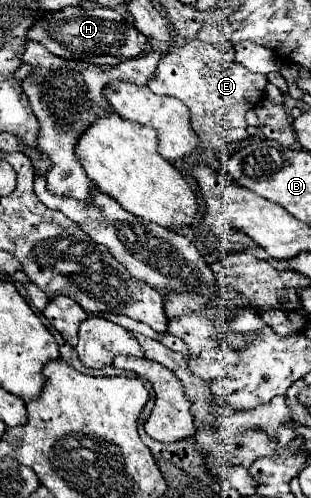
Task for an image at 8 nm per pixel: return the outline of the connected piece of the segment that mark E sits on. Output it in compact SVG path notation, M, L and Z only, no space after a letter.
M189 40L187 46L167 52L157 70L151 74L147 86L159 96L179 98L191 114L191 130L199 138L199 146L217 150L227 142L247 138L245 114L255 108L263 96L267 78L253 74L245 66L233 60L231 44L209 44L201 40Z

